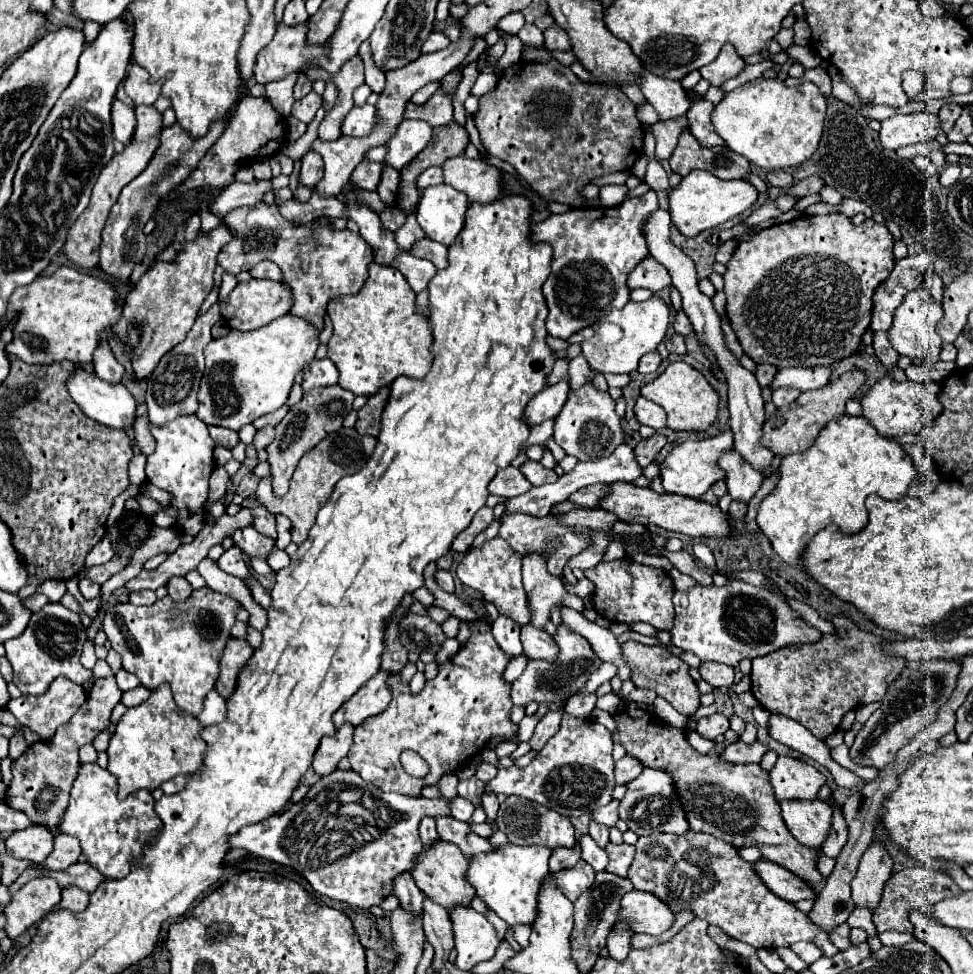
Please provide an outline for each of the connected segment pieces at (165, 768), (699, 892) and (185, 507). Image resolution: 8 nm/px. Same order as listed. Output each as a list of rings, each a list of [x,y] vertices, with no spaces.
[[[168,684],[152,690],[150,698],[140,706],[128,708],[106,750],[108,770],[118,778],[118,798],[124,800],[128,794],[142,788],[154,790],[176,774],[194,774],[200,768],[206,750],[206,742],[200,738],[200,728],[196,716],[176,706]]]
[[[692,830],[682,836],[640,836],[636,842],[634,862],[628,870],[628,880],[636,890],[658,896],[674,910],[674,914],[690,910],[708,924],[722,928],[730,938],[746,942],[754,948],[792,946],[794,942],[804,940],[816,944],[824,956],[838,954],[838,948],[830,942],[828,934],[820,932],[808,914],[796,910],[792,902],[780,900],[772,894],[758,878],[754,864],[742,860],[738,848],[720,838]]]
[[[194,414],[180,416],[164,426],[150,422],[150,432],[156,440],[156,450],[146,458],[146,480],[172,496],[172,508],[178,510],[178,520],[174,530],[182,534],[198,534],[206,524],[206,498],[208,498],[208,478],[214,470],[214,442],[208,434],[208,426]]]

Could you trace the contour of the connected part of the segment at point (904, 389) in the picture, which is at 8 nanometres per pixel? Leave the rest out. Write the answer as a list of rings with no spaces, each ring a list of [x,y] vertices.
[[[882,378],[878,380],[866,396],[862,396],[862,412],[864,416],[874,424],[874,428],[882,436],[904,436],[904,434],[918,434],[924,426],[928,426],[940,412],[942,404],[938,402],[939,384],[929,382],[929,384],[918,384],[918,382],[896,382],[892,378]]]

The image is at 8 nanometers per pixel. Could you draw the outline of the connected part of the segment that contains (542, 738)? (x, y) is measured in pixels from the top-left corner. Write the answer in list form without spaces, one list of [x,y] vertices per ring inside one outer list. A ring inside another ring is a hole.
[[[556,710],[556,712],[548,712],[548,714],[544,714],[544,716],[540,718],[540,722],[538,722],[536,728],[534,728],[532,738],[528,740],[530,750],[540,752],[540,750],[544,748],[544,744],[558,732],[562,714],[564,714],[564,710]]]

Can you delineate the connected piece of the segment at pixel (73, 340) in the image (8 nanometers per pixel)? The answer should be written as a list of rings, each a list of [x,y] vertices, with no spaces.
[[[58,268],[50,278],[36,278],[28,286],[14,290],[8,298],[4,322],[14,322],[12,342],[8,354],[26,364],[50,364],[70,360],[74,364],[92,362],[98,346],[98,334],[110,330],[118,322],[122,308],[116,302],[116,292],[108,280],[94,278],[92,274],[76,268]]]

